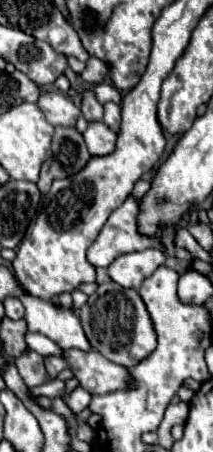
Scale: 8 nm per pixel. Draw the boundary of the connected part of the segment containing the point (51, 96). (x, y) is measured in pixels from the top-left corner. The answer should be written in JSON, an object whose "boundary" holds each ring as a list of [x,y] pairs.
{"boundary":[[[60,91],[42,93],[38,107],[54,127],[74,127],[80,117],[80,109],[74,105],[74,101]]]}

